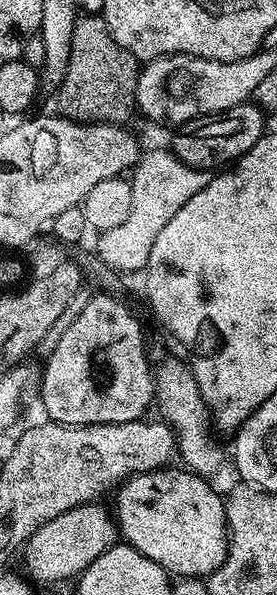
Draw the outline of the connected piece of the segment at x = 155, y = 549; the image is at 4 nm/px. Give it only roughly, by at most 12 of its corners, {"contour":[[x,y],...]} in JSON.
{"contour":[[185,467],[117,489],[121,539],[174,578],[226,557],[226,505]]}

